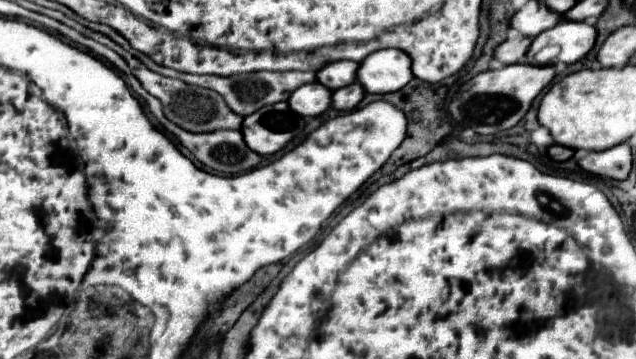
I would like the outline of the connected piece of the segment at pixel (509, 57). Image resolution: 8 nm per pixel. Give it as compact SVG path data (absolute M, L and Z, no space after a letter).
M513 36L507 38L505 42L501 42L495 50L493 50L493 58L501 64L515 64L515 62L523 62L521 58L525 58L525 52L531 44L531 38L523 38L523 36Z

